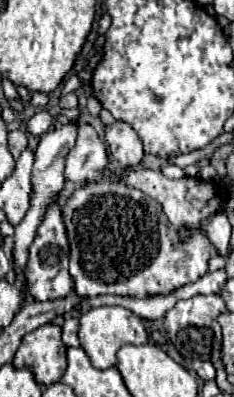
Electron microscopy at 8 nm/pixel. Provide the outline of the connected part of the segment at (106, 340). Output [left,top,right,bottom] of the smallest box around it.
[78,306,150,370]

